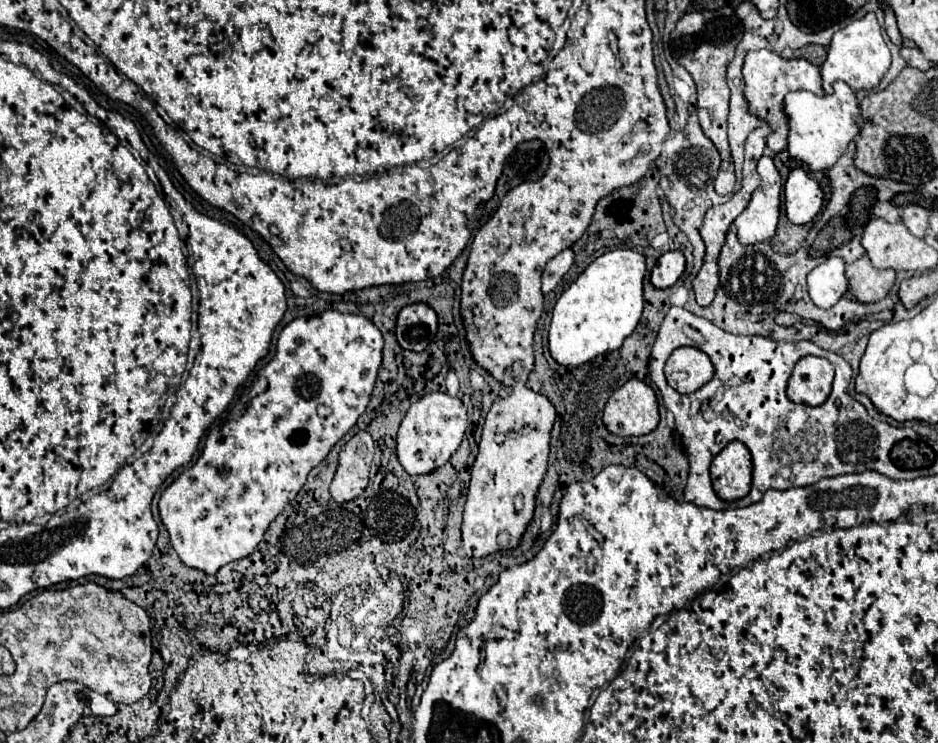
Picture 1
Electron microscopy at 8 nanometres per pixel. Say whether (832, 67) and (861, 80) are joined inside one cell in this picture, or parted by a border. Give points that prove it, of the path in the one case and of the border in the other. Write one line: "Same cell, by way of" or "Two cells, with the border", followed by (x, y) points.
Same cell, by way of (851, 63)

